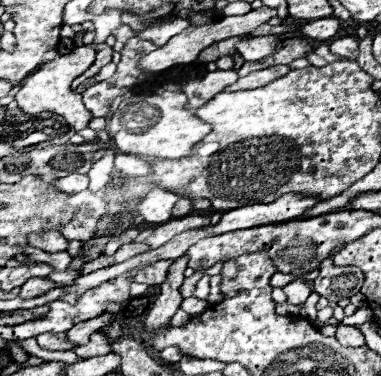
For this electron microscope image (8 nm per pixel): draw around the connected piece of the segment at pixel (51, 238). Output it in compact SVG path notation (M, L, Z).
M46 232L40 236L32 236L28 242L30 242L30 246L42 248L46 252L62 252L68 248L70 240L66 240L60 232Z

